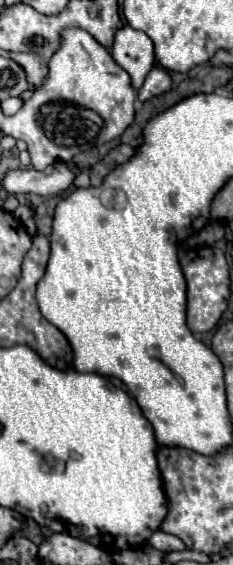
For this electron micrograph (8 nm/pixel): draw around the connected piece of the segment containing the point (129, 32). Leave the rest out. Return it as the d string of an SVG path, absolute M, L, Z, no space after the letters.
M124 26L116 32L112 58L130 74L134 88L142 86L146 72L150 72L150 68L154 68L156 64L152 40L144 32L130 26Z

